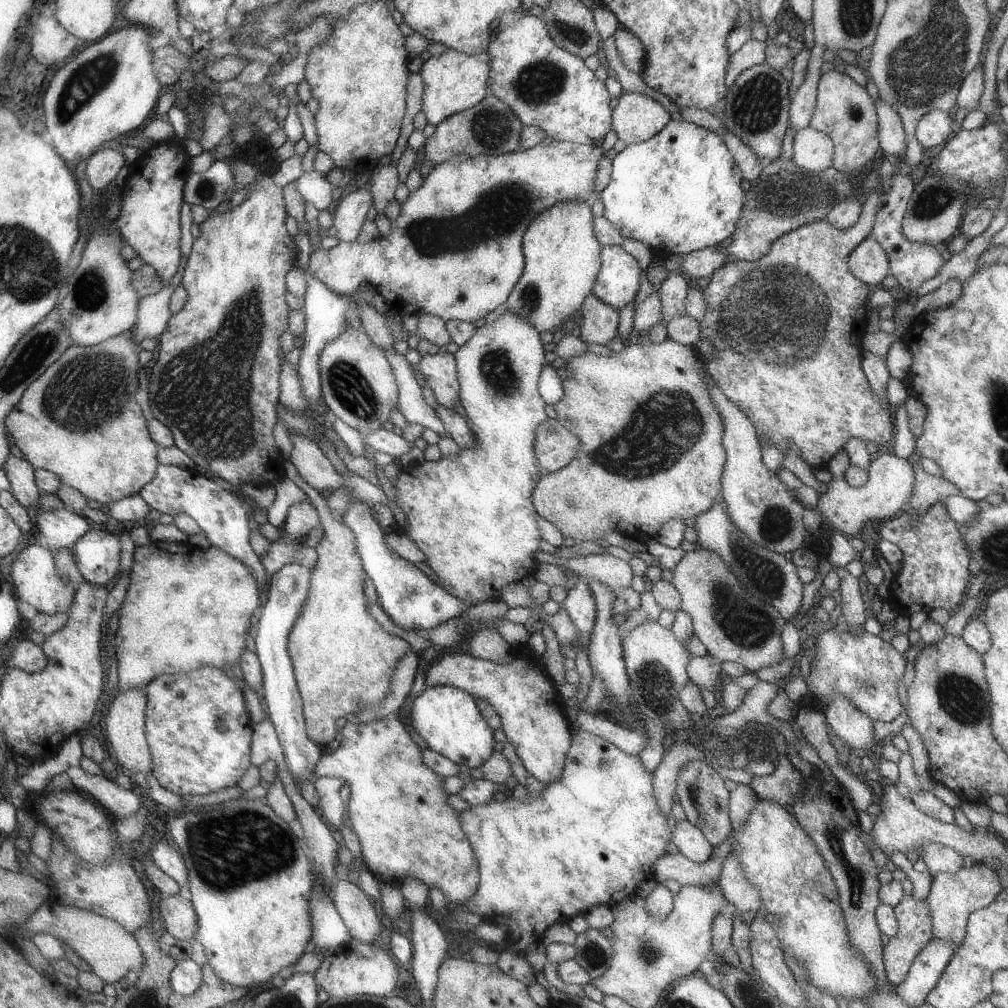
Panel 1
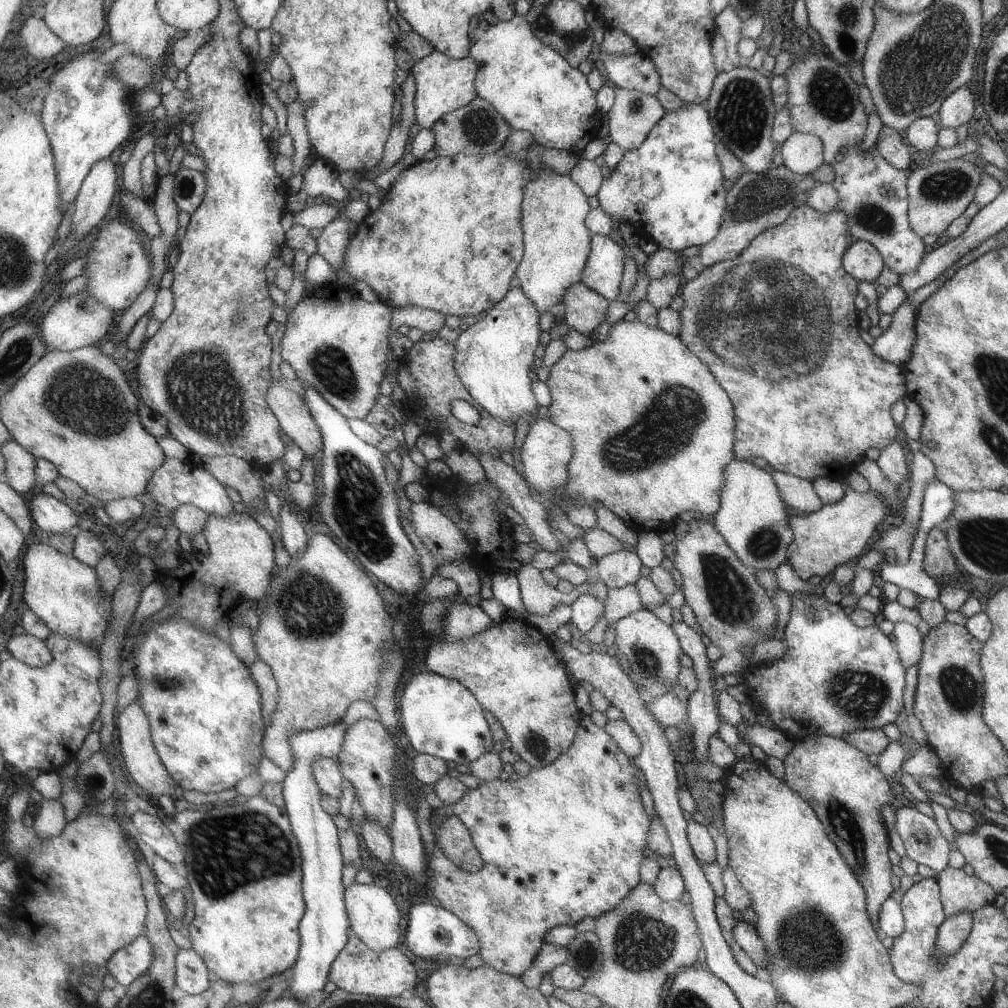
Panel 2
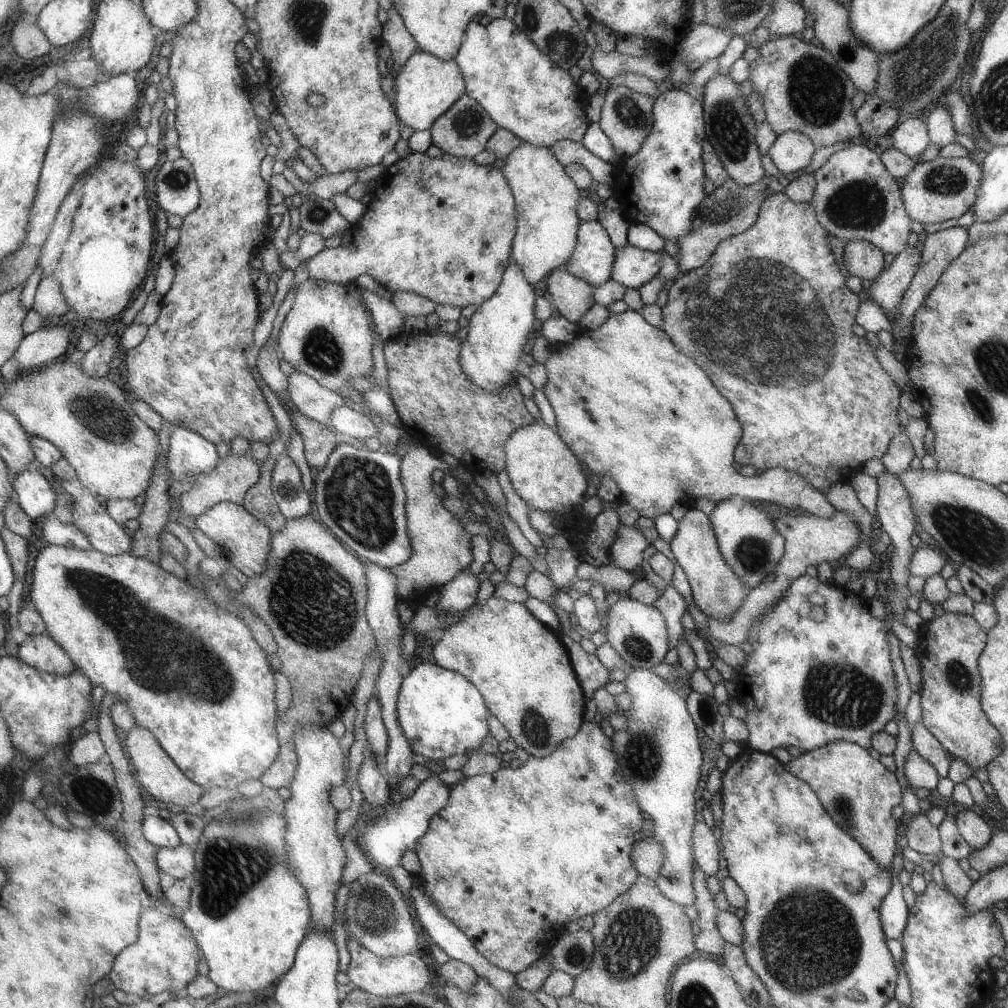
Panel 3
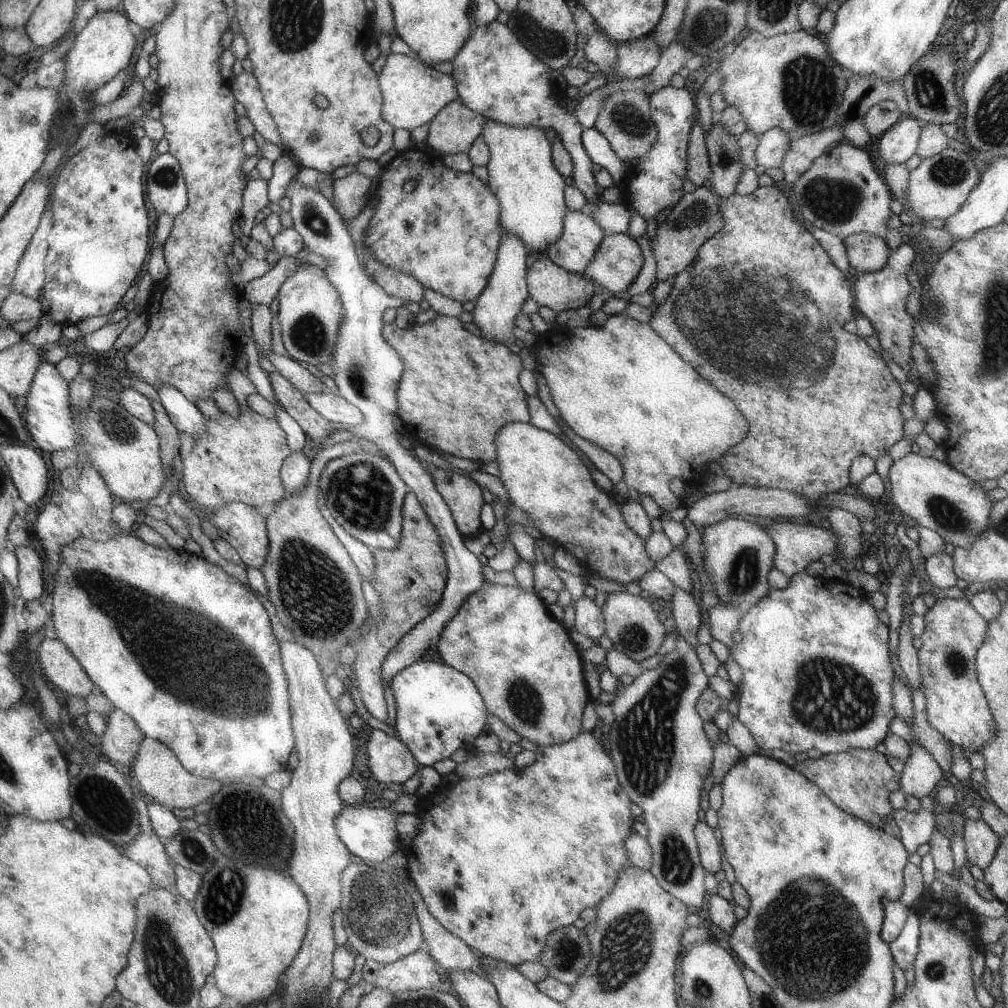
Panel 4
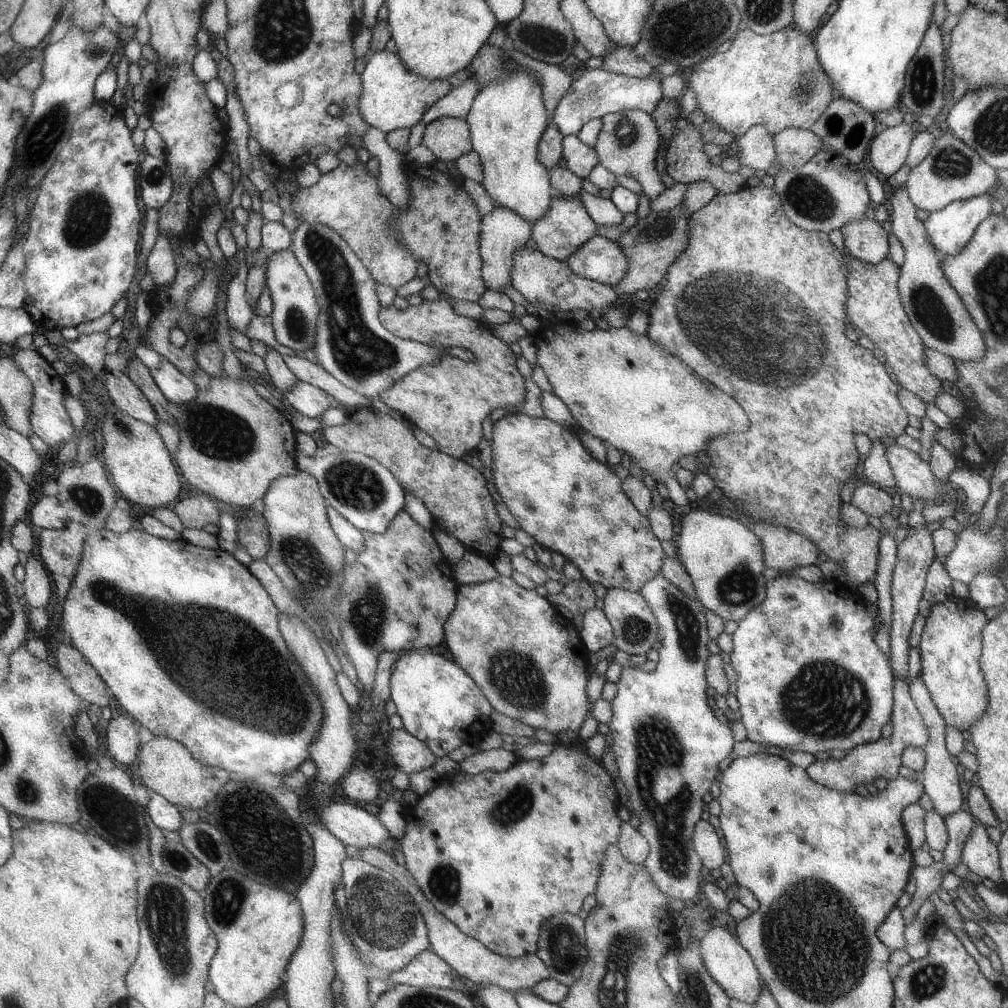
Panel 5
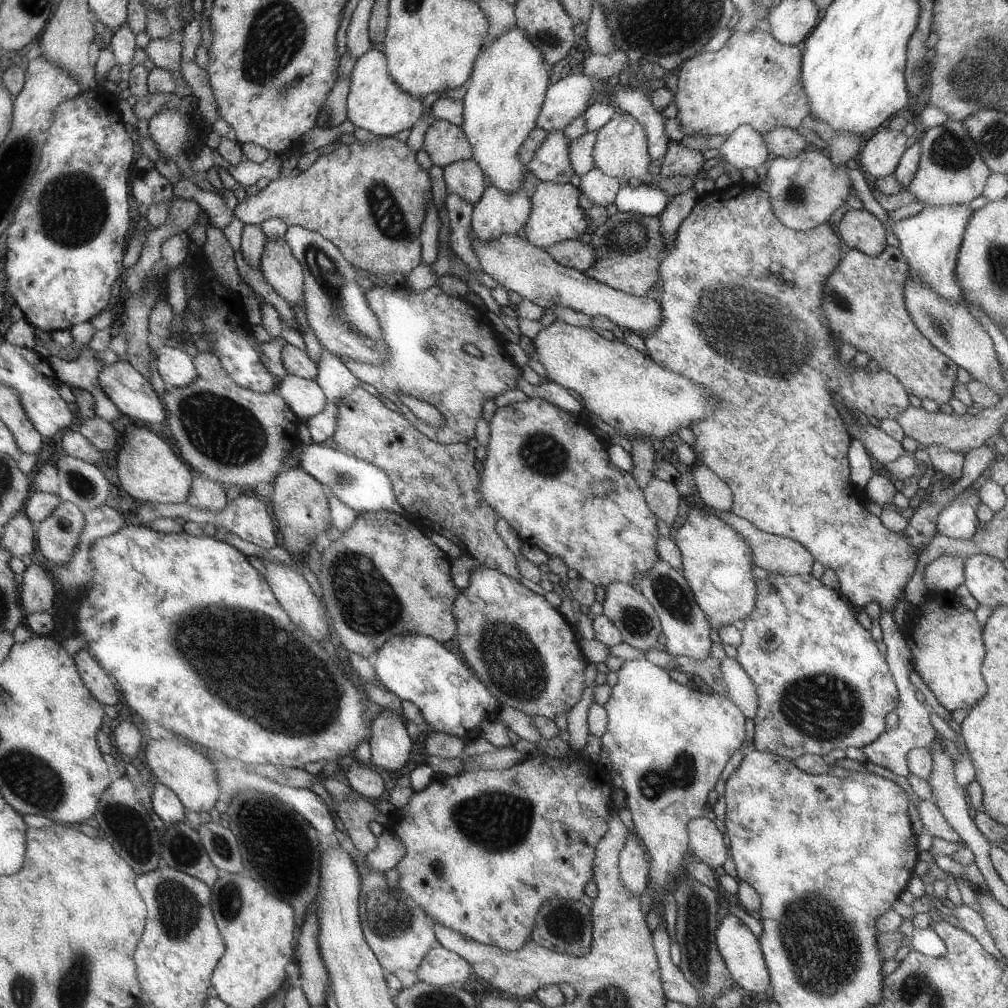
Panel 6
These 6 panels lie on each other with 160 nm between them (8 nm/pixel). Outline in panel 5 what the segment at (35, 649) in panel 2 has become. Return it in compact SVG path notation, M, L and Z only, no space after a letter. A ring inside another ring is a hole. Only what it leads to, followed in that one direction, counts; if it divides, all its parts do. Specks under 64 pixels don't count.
M63 642L55 651L58 669L81 699L100 707L116 706L114 694L91 661L72 643Z

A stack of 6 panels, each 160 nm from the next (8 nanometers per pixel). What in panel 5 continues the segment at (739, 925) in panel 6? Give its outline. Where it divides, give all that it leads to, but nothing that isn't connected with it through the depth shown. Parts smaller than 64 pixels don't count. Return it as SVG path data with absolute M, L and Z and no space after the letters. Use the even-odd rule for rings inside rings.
M715 927L705 932L705 936L699 940L699 956L703 960L703 966L711 974L711 978L723 988L725 996L729 999L737 998L741 1002L753 1005L762 989L762 976L759 975L758 968L755 967L754 959L749 952L739 944L737 936L730 934L727 928Z

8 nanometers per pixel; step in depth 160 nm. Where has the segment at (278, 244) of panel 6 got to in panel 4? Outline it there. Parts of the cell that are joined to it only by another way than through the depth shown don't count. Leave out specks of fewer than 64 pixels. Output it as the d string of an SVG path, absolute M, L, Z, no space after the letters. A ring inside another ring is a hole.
M305 262L295 276L289 276L277 296L280 309L277 313L282 329L282 342L288 355L314 367L333 365L333 354L343 322L343 304L337 288L329 282L323 269Z

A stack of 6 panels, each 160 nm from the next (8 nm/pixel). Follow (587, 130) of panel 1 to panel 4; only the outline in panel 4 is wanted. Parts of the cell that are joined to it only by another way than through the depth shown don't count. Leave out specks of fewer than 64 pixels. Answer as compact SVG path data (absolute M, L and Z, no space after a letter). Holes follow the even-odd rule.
M491 22L477 28L463 50L453 60L452 76L458 84L460 98L473 111L480 113L485 119L503 122L509 126L537 126L553 130L563 148L567 150L573 166L573 186L581 191L586 204L595 204L599 196L595 191L594 164L582 146L582 131L575 120L575 114L565 110L563 98L557 102L547 76L547 64L541 62L533 52L523 46L519 36L507 26L507 23Z

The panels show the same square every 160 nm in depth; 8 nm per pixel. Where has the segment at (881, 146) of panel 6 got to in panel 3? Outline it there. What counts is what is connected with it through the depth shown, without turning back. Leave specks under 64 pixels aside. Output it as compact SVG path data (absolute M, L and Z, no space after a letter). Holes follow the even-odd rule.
M919 116L903 117L895 124L890 141L905 156L918 156L930 143L928 128L925 128L925 122L919 120Z

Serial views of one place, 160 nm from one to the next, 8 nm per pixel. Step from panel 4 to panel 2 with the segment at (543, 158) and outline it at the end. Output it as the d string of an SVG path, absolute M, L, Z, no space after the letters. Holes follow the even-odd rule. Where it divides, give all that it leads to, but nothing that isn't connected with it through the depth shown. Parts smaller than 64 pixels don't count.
M547 167L539 168L538 176L533 178L530 181L530 184L526 186L526 194L522 204L523 218L522 218L522 227L524 230L524 243L525 243L525 252L522 260L522 264L519 265L518 273L516 274L513 280L513 286L517 286L525 292L525 294L536 304L541 314L547 314L549 308L554 304L563 302L564 295L567 294L567 290L575 285L581 280L580 275L583 274L583 268L588 260L588 255L590 254L590 245L592 240L592 234L585 225L586 214L590 212L589 206L587 205L587 196L583 194L581 187L574 183L568 175L562 175L556 173L552 169Z

